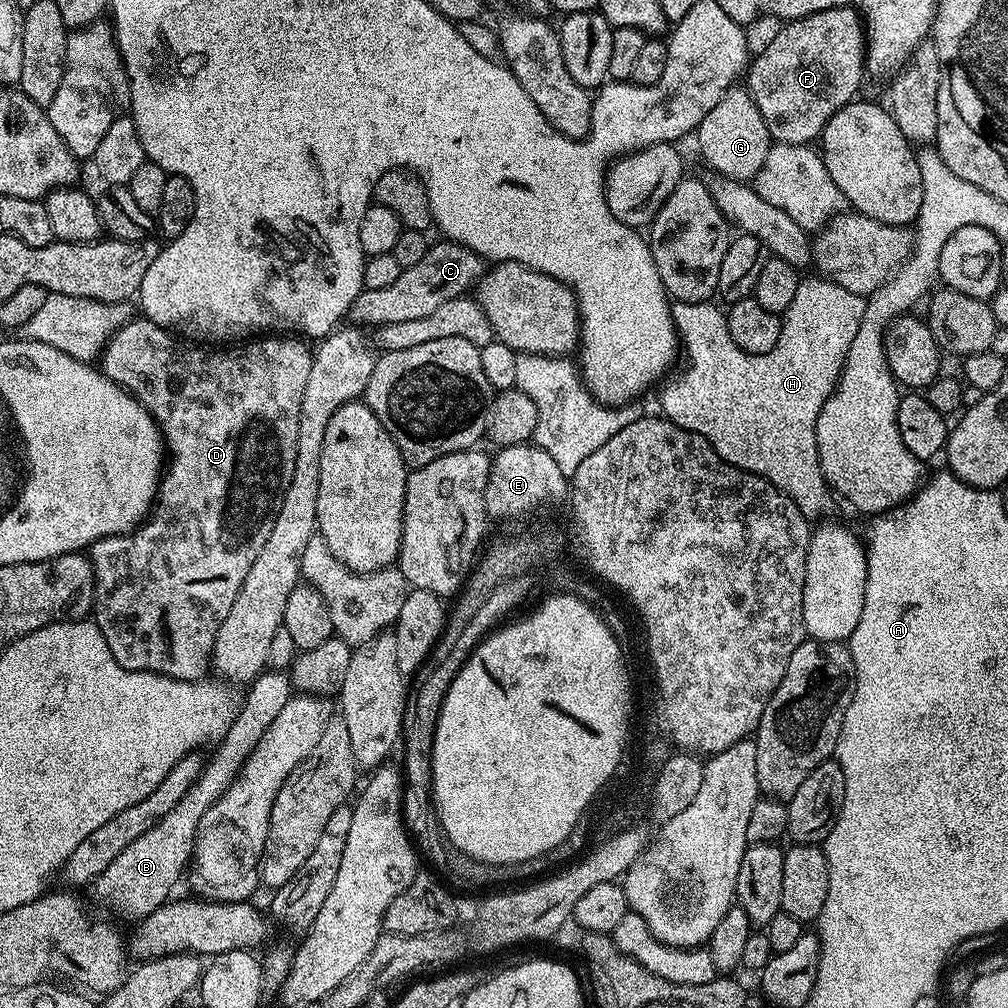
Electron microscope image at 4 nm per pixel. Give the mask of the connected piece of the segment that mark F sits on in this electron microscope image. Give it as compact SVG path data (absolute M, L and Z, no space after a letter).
M855 8L818 10L809 16L787 21L757 56L755 53L746 73L748 93L767 122L773 141L781 144L811 145L812 139L823 133L829 118L842 110L842 106L857 99L859 92L856 91L863 80L866 80L866 29Z

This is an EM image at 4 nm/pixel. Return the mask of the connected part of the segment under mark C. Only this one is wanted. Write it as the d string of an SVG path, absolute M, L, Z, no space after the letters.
M447 238L439 242L441 244L433 243L429 247L426 258L422 258L422 262L403 269L398 274L397 280L390 286L386 286L386 290L364 288L352 303L347 319L356 326L365 326L364 324L383 326L410 322L414 318L426 318L426 314L438 310L438 306L443 306L445 302L456 300L460 296L468 296L485 274L484 257L466 246L452 243Z

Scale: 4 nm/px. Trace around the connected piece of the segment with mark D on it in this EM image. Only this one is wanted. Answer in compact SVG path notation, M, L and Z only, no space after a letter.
M129 319L127 324L123 324L109 338L108 345L99 357L98 368L119 388L125 388L131 396L135 396L136 401L151 414L163 435L164 447L170 459L163 469L156 498L146 522L120 536L95 540L87 549L86 556L91 561L92 577L96 583L92 595L94 619L98 630L102 630L102 638L106 638L106 646L110 646L110 654L114 654L118 666L131 672L157 672L175 680L196 682L203 677L200 675L204 671L209 671L218 626L222 626L226 614L230 614L230 606L234 606L234 598L238 598L238 590L242 590L242 582L246 582L246 574L250 574L254 558L258 558L266 538L270 538L270 530L274 530L278 510L282 510L284 491L289 488L290 477L294 475L294 458L298 454L298 414L302 393L306 391L306 378L310 378L313 349L307 348L303 339L293 338L288 334L268 334L263 338L252 338L247 342L225 347L223 350L209 350L207 347L193 346L177 338L168 329L160 328L150 319L139 319Z

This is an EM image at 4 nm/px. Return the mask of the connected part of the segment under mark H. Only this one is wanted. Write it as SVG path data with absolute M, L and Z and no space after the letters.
M801 279L798 294L794 294L794 302L790 302L790 306L782 313L780 343L774 346L774 350L757 356L746 354L730 338L727 319L721 309L719 312L715 308L715 303L673 303L672 321L682 345L684 372L677 371L669 375L658 388L659 411L665 420L709 440L713 450L726 463L768 480L779 492L789 496L810 522L835 517L832 515L836 512L837 501L820 469L816 427L822 406L840 381L840 371L846 362L846 350L850 350L854 334L858 334L865 301L865 297L838 286L833 280L815 279Z

